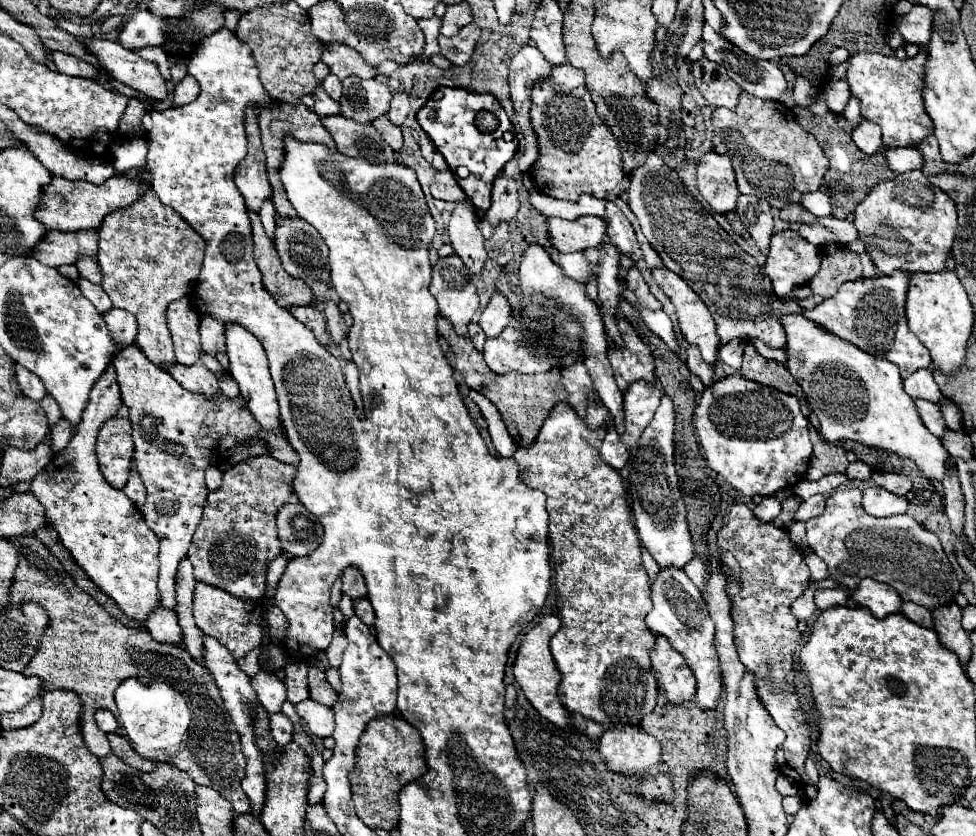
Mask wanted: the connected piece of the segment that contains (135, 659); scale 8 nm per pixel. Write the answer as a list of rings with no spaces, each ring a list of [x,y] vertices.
[[[23,534],[23,536],[9,538],[9,540],[17,548],[17,554],[19,554],[19,564],[17,564],[15,578],[11,584],[11,594],[9,594],[11,602],[15,602],[15,604],[39,602],[49,614],[49,626],[41,638],[41,648],[35,654],[35,658],[25,666],[23,674],[41,678],[43,690],[71,690],[81,698],[83,712],[79,718],[79,726],[81,726],[85,746],[89,750],[93,750],[93,754],[99,758],[109,754],[107,734],[95,724],[93,716],[99,708],[115,710],[113,694],[115,694],[115,688],[123,680],[127,680],[131,676],[159,678],[159,680],[175,686],[175,690],[179,690],[187,698],[187,704],[191,706],[191,714],[193,714],[193,726],[197,726],[197,736],[191,736],[191,754],[187,754],[187,770],[183,770],[183,772],[187,772],[195,780],[195,784],[215,788],[223,798],[227,798],[233,804],[235,814],[249,814],[251,802],[241,790],[241,780],[245,774],[245,756],[241,752],[239,732],[235,730],[235,724],[231,722],[231,716],[227,714],[227,708],[223,706],[223,698],[219,694],[219,688],[215,686],[215,680],[211,678],[211,672],[207,668],[203,668],[203,664],[195,662],[191,658],[191,654],[187,654],[185,648],[159,644],[151,638],[151,634],[147,634],[147,630],[127,628],[127,626],[123,626],[123,622],[117,622],[117,618],[109,616],[87,592],[83,592],[75,584],[75,580],[65,572],[63,564],[33,534]]]

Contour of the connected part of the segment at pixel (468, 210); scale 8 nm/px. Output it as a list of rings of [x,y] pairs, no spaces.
[[[459,202],[451,214],[447,234],[451,240],[451,246],[455,254],[465,262],[465,266],[473,272],[479,274],[483,270],[487,252],[483,248],[483,234],[477,224],[475,208],[471,204]]]

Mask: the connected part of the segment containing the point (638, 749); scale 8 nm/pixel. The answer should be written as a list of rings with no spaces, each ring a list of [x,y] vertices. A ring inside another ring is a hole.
[[[625,726],[625,728],[619,728],[619,730],[605,730],[603,736],[599,738],[599,752],[613,772],[619,772],[619,774],[625,774],[625,776],[645,774],[661,758],[659,742],[651,734],[647,734],[645,730],[639,730],[639,728],[633,728],[633,726]]]

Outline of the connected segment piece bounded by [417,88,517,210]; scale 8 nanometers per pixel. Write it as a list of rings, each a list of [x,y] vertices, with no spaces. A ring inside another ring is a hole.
[[[437,88],[437,92],[427,100],[427,104],[417,112],[417,122],[427,132],[427,136],[433,140],[435,148],[443,154],[455,178],[459,178],[459,186],[463,188],[467,198],[473,202],[473,206],[479,210],[487,210],[493,180],[501,174],[503,166],[517,152],[517,140],[511,140],[511,142],[503,140],[503,134],[511,132],[513,124],[509,122],[505,110],[495,100],[495,96],[475,94],[463,88]],[[483,110],[497,118],[497,128],[491,132],[483,132],[479,124],[475,124],[477,114]],[[461,166],[467,168],[467,176],[457,174]]]

